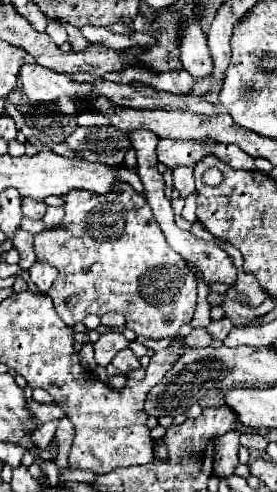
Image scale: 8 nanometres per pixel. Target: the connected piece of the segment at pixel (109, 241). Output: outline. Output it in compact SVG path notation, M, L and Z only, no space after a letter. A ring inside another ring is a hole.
M123 183L119 185L119 189L115 189L115 193L97 195L91 191L73 189L71 193L65 193L63 199L65 217L61 225L37 233L33 243L37 259L49 261L59 271L55 283L47 291L47 297L53 299L57 315L69 327L73 327L75 323L83 321L89 313L103 315L115 311L127 319L125 327L135 331L137 337L155 341L175 337L179 333L179 327L183 323L189 323L195 313L195 275L189 263L183 261L183 257L179 257L179 253L175 253L165 241L163 231L159 229L159 225L155 225L155 219L151 217L151 207L147 205L145 197L135 193L131 185Z

